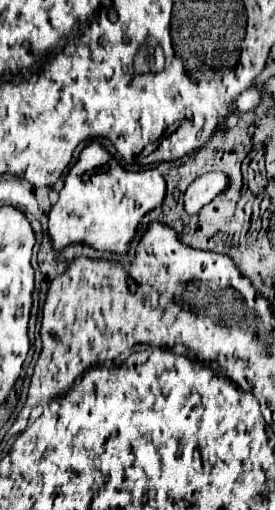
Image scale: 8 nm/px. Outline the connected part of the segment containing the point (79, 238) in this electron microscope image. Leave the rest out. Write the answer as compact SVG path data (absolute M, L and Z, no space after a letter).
M92 142L70 168L58 202L48 214L48 232L54 250L62 252L70 244L80 244L96 252L126 254L144 216L160 208L164 196L166 182L160 170L126 172L100 144Z

